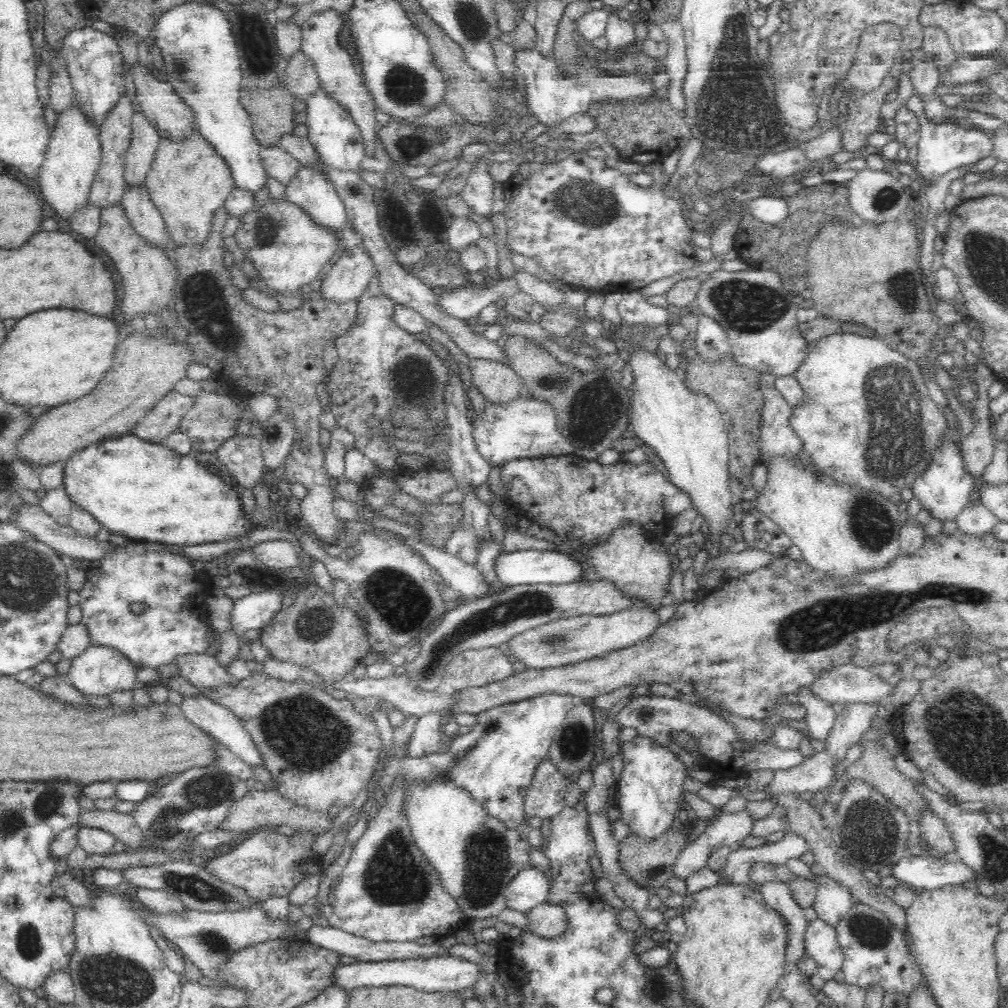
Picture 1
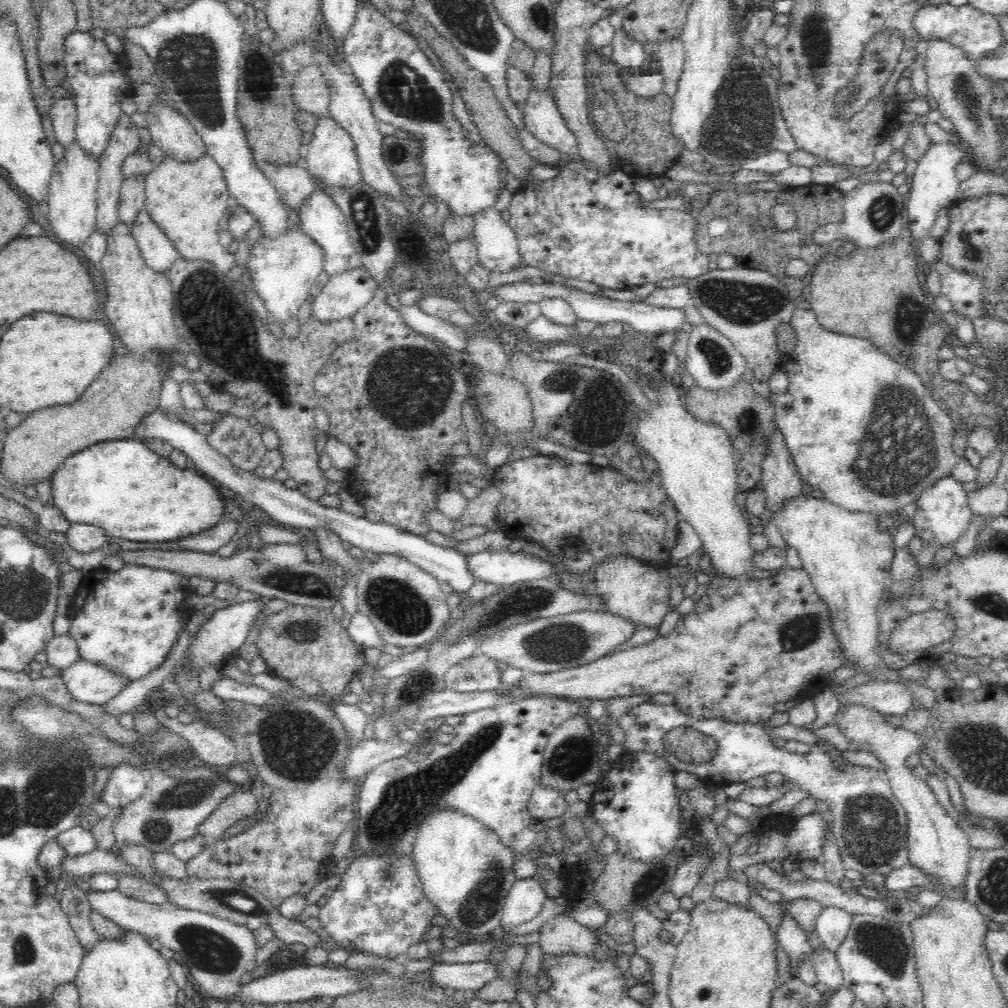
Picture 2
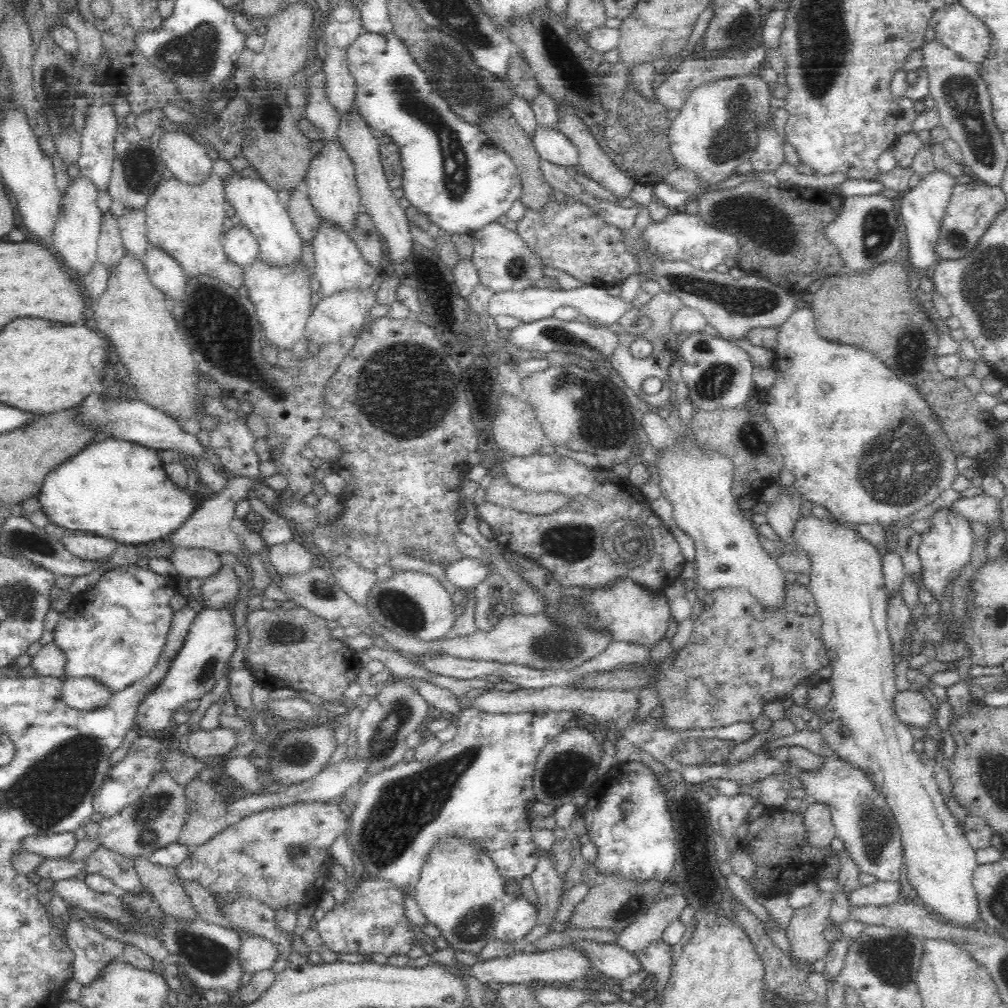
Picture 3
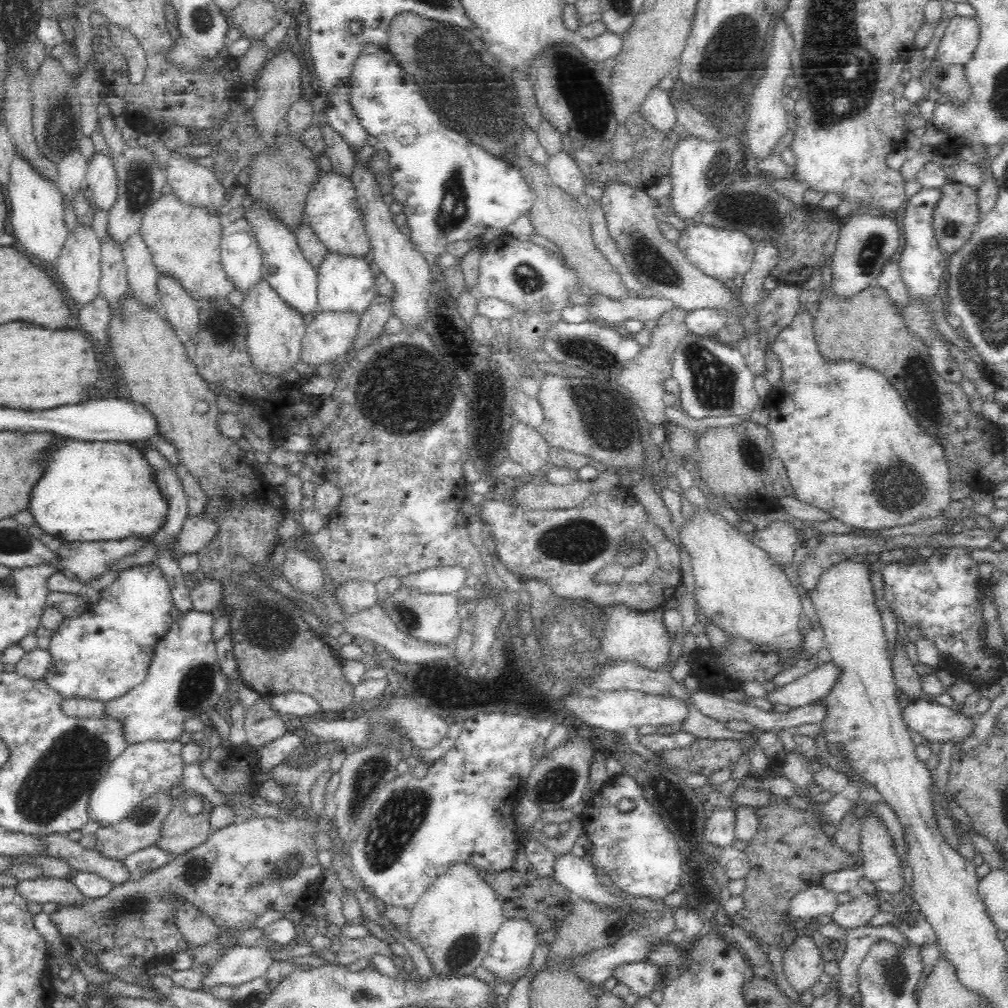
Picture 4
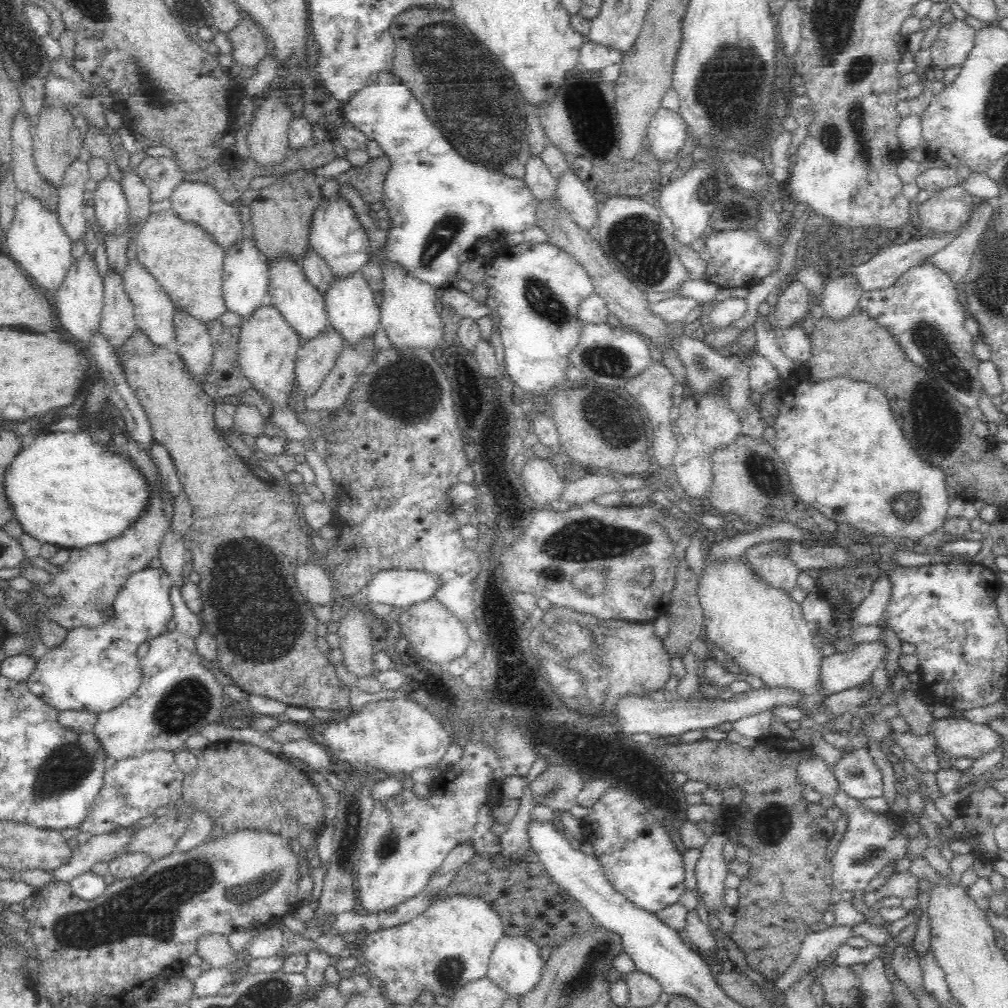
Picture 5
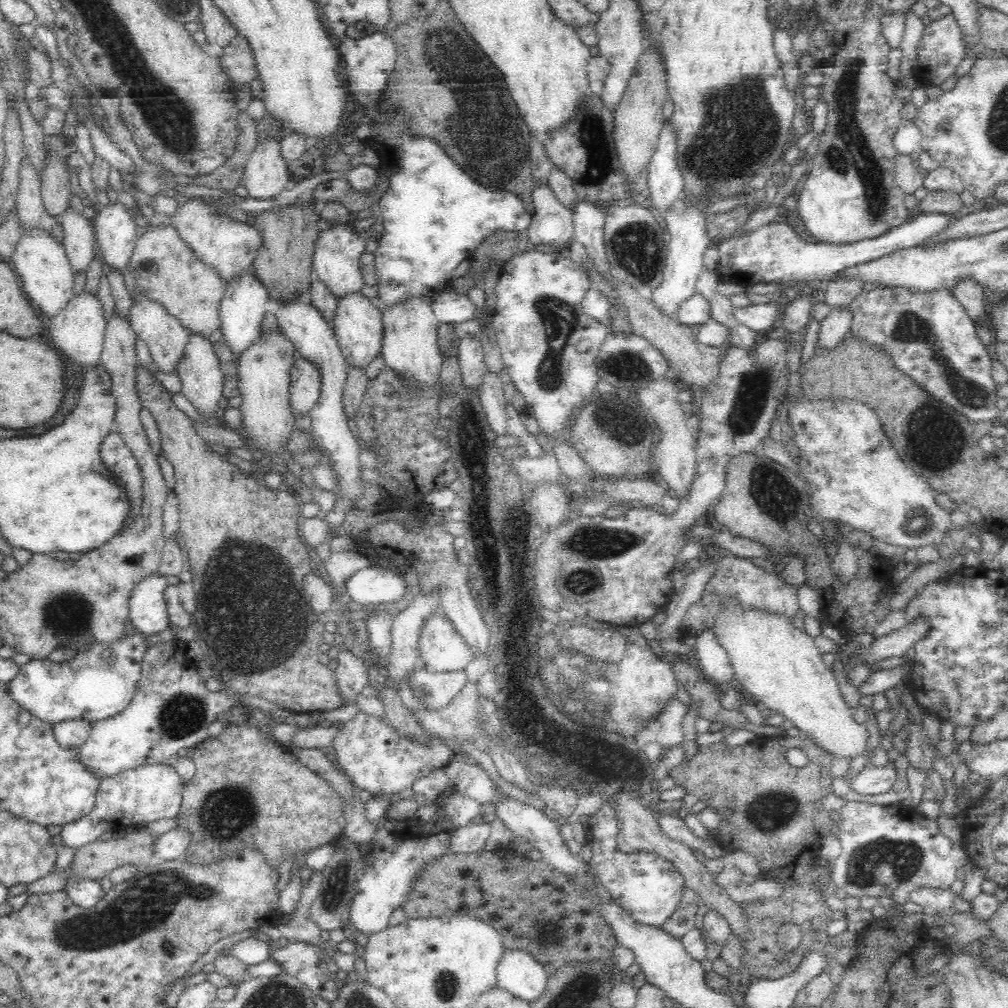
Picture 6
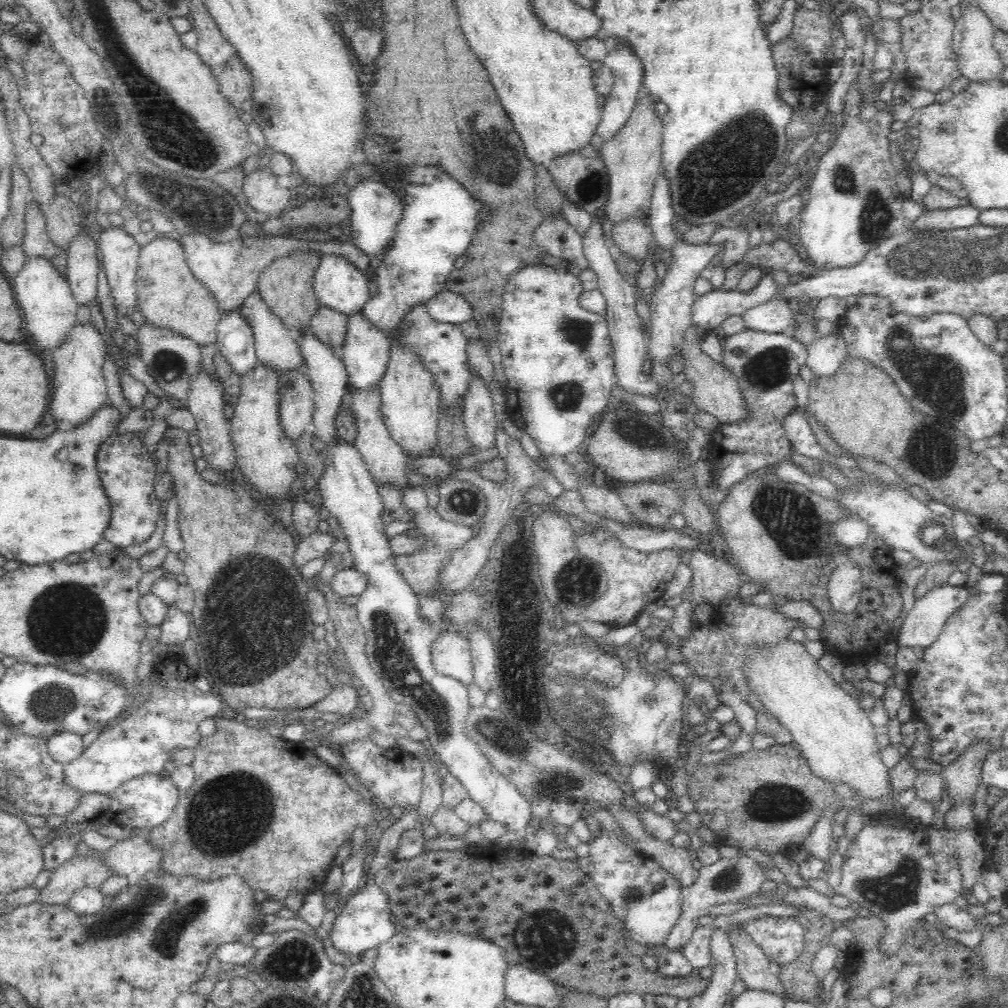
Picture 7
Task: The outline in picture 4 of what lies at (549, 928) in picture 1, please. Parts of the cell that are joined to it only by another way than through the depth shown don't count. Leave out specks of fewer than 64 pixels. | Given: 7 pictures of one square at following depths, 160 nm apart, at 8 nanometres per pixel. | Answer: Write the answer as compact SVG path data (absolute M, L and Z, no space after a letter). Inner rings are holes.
M636 961L617 966L613 976L618 978L618 983L626 986L631 994L638 995L642 1000L655 991L660 970L648 961Z

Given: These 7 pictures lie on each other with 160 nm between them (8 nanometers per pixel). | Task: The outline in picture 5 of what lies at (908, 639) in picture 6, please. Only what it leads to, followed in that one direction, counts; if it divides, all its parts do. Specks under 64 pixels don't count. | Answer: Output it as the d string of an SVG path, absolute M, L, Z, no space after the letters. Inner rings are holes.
M880 638L852 646L847 652L836 652L821 662L821 692L836 694L868 681L876 668L884 663L887 646Z

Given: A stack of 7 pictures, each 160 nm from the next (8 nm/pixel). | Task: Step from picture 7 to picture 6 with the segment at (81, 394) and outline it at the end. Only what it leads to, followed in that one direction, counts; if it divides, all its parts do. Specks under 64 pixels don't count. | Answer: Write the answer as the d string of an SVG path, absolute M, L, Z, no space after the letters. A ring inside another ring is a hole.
M83 291L80 295L74 294L71 299L70 304L64 308L64 312L60 312L51 318L47 329L54 348L62 356L68 356L68 362L72 363L72 367L74 365L80 367L80 371L73 373L80 373L82 369L87 371L90 367L99 364L107 323L102 315L102 306L98 297Z

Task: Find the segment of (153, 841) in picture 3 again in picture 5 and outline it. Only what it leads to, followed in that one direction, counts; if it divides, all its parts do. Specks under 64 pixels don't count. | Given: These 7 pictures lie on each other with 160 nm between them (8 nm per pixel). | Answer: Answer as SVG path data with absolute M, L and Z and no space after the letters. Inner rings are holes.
M118 827L110 832L90 837L85 844L71 850L70 860L55 868L50 882L70 882L75 876L93 870L97 864L107 863L118 857L122 848L128 844L134 830Z

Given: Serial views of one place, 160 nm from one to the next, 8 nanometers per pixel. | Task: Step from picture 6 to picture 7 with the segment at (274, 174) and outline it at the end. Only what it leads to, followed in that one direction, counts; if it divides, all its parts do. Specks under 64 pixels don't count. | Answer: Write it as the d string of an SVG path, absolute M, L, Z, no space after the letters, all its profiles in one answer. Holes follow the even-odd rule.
M269 171L252 172L242 188L254 212L279 216L289 208L291 188L281 188L277 177Z

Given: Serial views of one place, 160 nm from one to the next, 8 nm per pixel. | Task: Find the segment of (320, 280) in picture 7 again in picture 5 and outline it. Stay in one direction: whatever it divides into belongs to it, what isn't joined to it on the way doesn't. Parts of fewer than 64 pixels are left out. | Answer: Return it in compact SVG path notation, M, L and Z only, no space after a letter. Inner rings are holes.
M343 197L336 200L323 199L318 205L311 220L309 246L314 253L326 261L333 277L354 274L369 261L368 235L366 235L364 227L360 225L360 221L356 219L352 207Z

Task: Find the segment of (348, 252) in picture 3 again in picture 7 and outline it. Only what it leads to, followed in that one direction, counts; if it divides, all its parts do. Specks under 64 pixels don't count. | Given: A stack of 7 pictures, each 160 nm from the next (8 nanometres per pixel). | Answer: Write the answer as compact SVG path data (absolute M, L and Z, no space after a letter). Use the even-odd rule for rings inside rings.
M361 313L349 316L341 357L351 388L358 391L380 388L382 377L390 360L391 342L388 340L388 334L388 331L384 332L372 327Z

